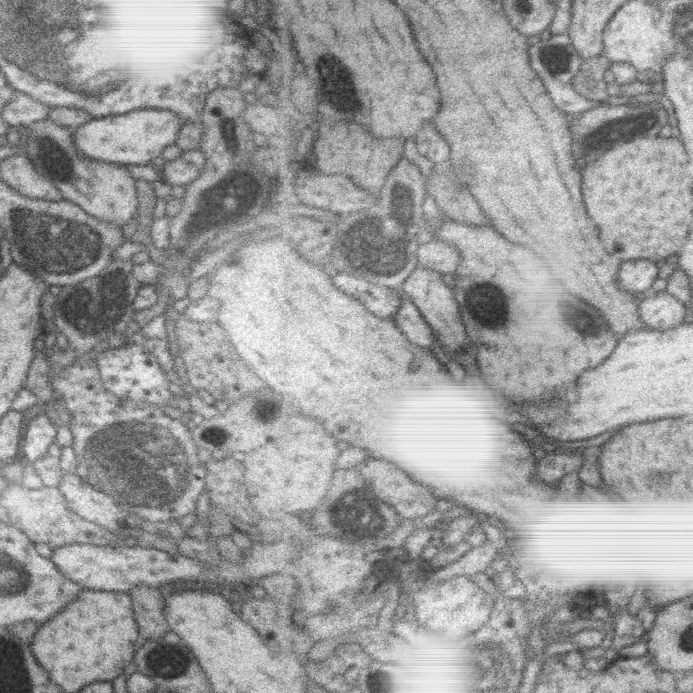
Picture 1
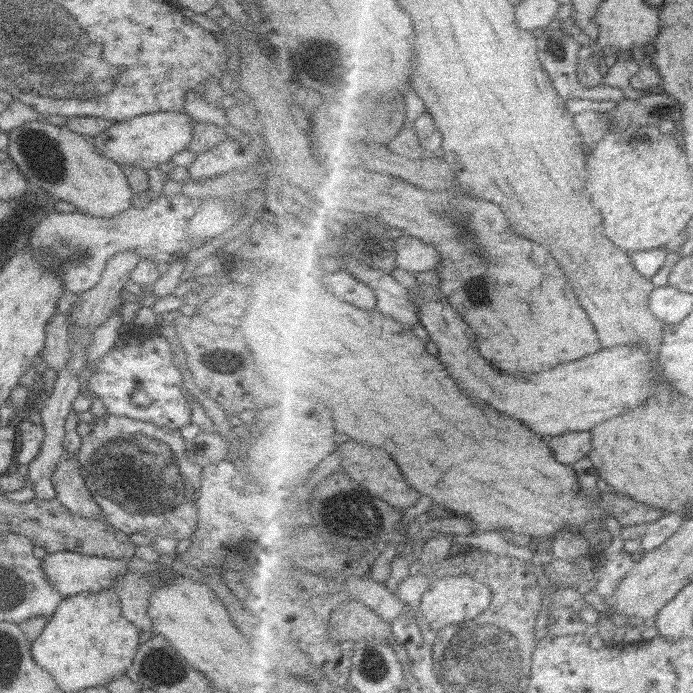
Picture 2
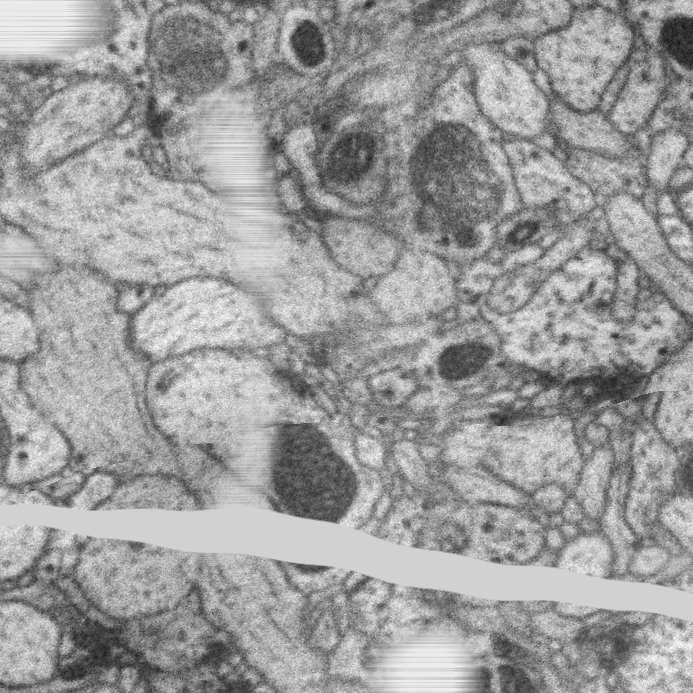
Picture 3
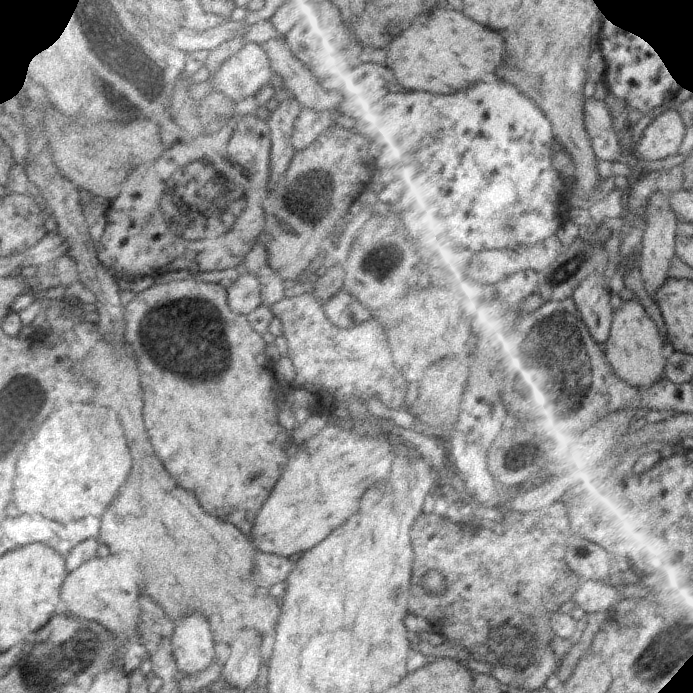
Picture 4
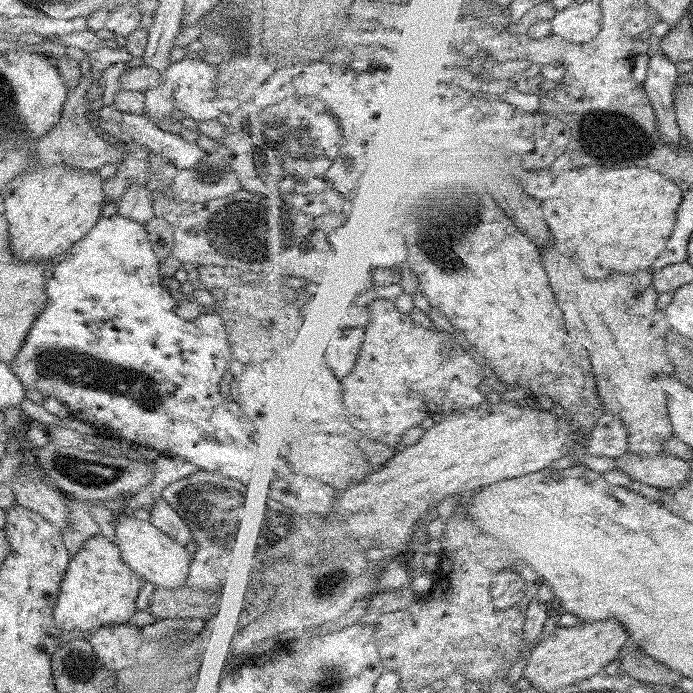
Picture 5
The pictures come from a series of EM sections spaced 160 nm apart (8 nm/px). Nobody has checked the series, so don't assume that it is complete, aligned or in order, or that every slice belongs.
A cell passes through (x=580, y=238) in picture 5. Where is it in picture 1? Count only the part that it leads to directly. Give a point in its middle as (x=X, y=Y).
(x=639, y=194)

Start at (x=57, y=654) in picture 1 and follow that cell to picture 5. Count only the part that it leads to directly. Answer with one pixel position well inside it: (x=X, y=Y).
(x=98, y=590)

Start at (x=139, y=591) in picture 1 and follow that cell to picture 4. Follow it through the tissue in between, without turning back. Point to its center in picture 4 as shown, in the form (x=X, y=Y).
(x=659, y=248)

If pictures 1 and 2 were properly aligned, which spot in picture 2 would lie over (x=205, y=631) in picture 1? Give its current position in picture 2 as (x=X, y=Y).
(x=204, y=640)

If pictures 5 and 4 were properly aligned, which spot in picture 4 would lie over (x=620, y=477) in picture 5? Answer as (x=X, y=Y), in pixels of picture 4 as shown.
(x=284, y=598)

